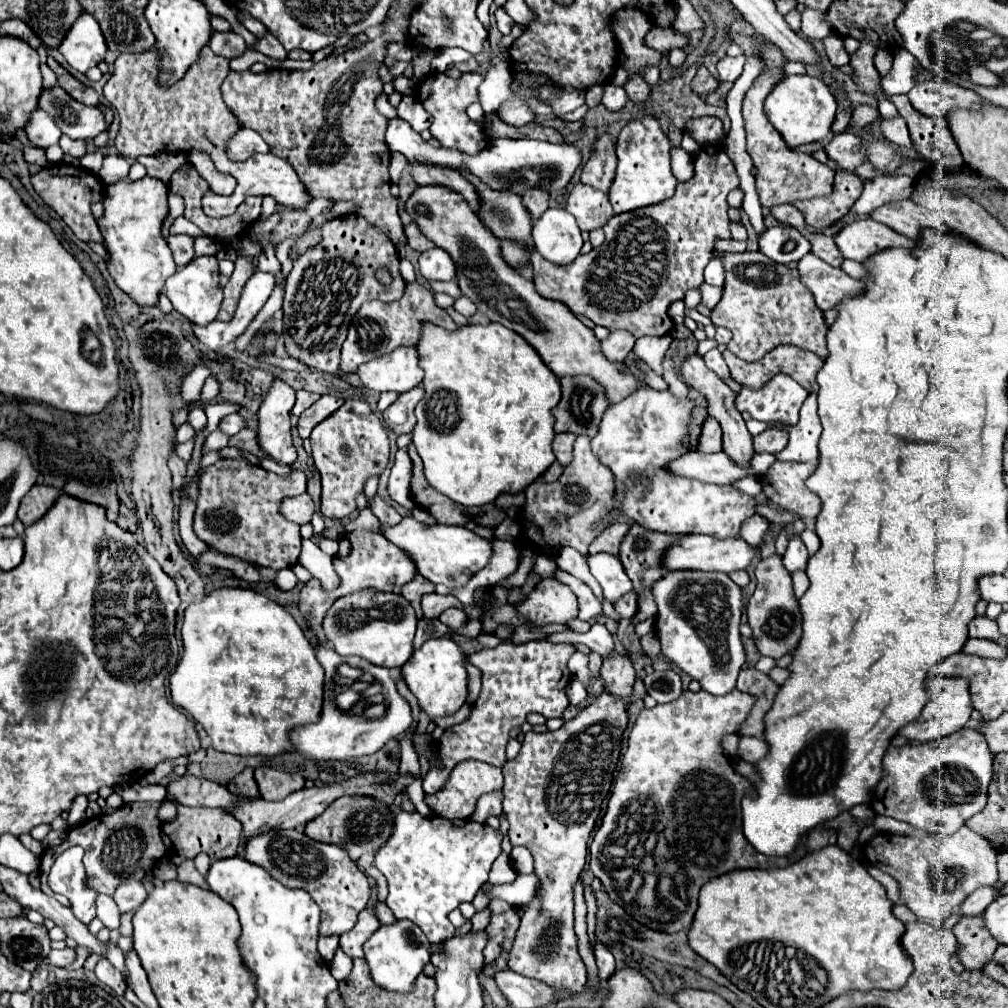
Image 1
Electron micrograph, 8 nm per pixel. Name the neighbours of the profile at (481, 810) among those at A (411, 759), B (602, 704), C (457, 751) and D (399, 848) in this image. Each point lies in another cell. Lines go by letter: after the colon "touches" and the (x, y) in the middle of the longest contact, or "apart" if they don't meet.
A: apart
B: touches (501, 800)
C: apart
D: touches (476, 822)

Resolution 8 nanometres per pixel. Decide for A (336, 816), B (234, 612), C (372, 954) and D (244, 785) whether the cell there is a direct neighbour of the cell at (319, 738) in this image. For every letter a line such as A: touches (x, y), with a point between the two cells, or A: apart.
A: apart
B: touches (322, 697)
C: apart
D: apart

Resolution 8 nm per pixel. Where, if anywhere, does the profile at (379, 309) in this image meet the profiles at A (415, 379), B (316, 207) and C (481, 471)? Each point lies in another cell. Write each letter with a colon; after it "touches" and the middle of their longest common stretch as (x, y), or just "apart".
A: touches (385, 354)
B: apart
C: touches (434, 324)

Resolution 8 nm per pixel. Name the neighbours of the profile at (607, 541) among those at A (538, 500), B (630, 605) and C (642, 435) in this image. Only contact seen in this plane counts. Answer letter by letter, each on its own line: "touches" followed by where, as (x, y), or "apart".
A: touches (595, 538)
B: apart
C: touches (625, 521)

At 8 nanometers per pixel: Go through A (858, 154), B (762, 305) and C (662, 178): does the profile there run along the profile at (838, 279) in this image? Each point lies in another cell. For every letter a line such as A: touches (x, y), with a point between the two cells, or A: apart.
A: apart
B: touches (809, 290)
C: apart

